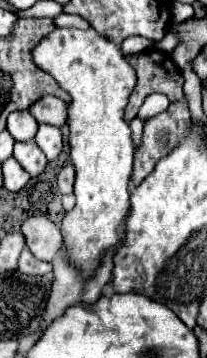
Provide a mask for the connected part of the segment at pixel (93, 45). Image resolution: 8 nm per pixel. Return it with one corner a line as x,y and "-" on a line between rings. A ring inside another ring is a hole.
57,27
43,37
33,49
35,63
51,73
55,81
73,97
69,105
69,143
71,161
77,171
75,197
77,203
65,213
61,221
63,253
69,267
73,267
83,281
91,279
101,267
107,251
125,241
125,219
129,213
127,181
133,171
133,143
131,129
123,121
123,111
135,87
135,71
125,61
121,45
101,37
95,29
79,31

